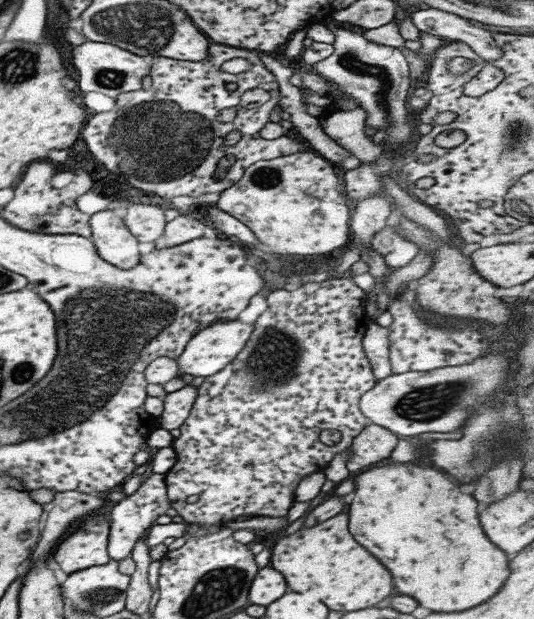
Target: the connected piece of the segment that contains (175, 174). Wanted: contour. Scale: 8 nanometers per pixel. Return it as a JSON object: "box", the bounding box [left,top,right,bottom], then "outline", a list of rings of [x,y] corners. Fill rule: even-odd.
{"box":[80,43,301,202],"outline":[[[209,43],[208,56],[200,62],[188,60],[172,60],[172,58],[150,59],[150,86],[136,91],[124,92],[115,97],[114,107],[109,112],[91,114],[84,122],[80,130],[80,136],[86,144],[90,154],[110,172],[121,174],[128,182],[136,184],[136,188],[156,192],[156,195],[164,197],[167,202],[175,196],[198,196],[206,192],[221,193],[231,184],[238,182],[244,174],[244,169],[260,160],[271,160],[280,156],[295,154],[301,150],[301,144],[294,142],[285,134],[272,140],[261,137],[252,138],[264,127],[268,120],[268,113],[278,105],[279,95],[277,81],[266,55],[259,51],[234,48],[218,43]],[[232,58],[244,58],[250,62],[250,67],[244,72],[230,74],[222,71],[220,66],[226,60]],[[227,84],[236,84],[234,90],[226,90]],[[260,88],[265,90],[270,99],[261,107],[243,108],[239,103],[240,96],[245,90]],[[223,108],[235,108],[236,117],[227,124],[216,122],[218,111]],[[230,130],[237,130],[240,139],[233,146],[224,147],[222,141]]]}

